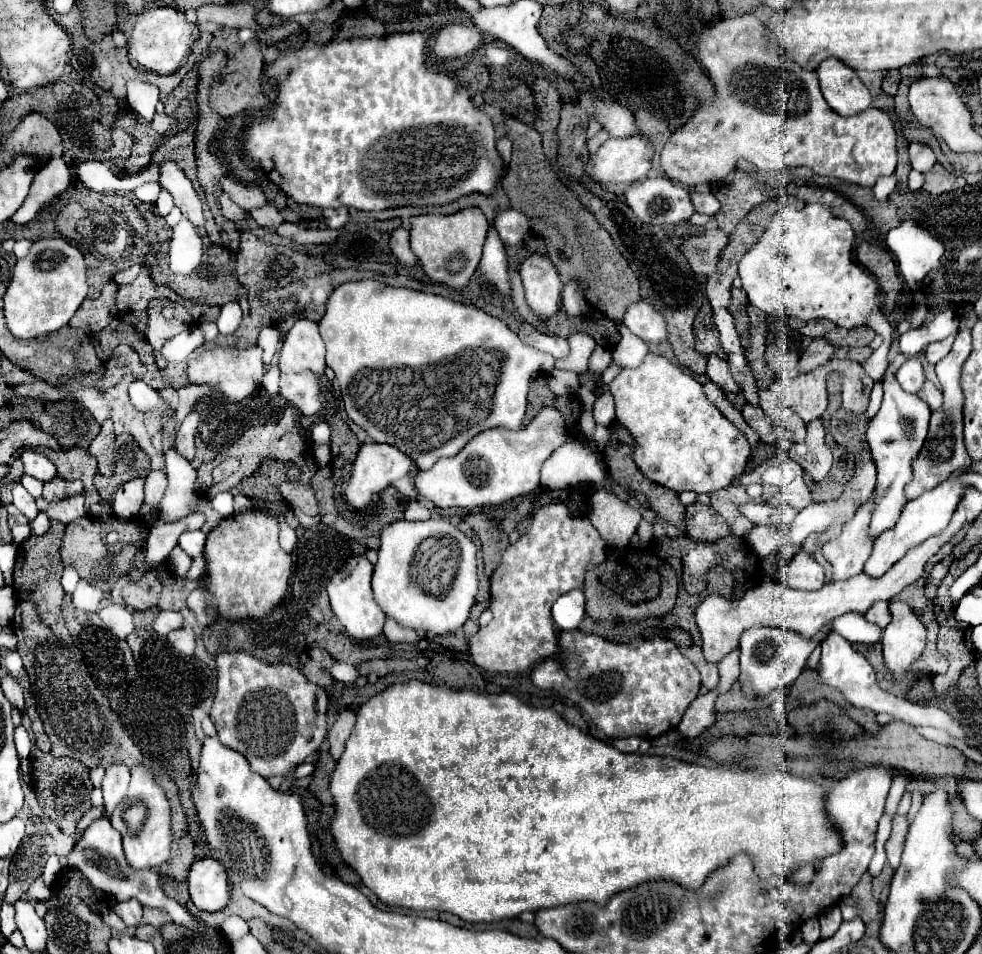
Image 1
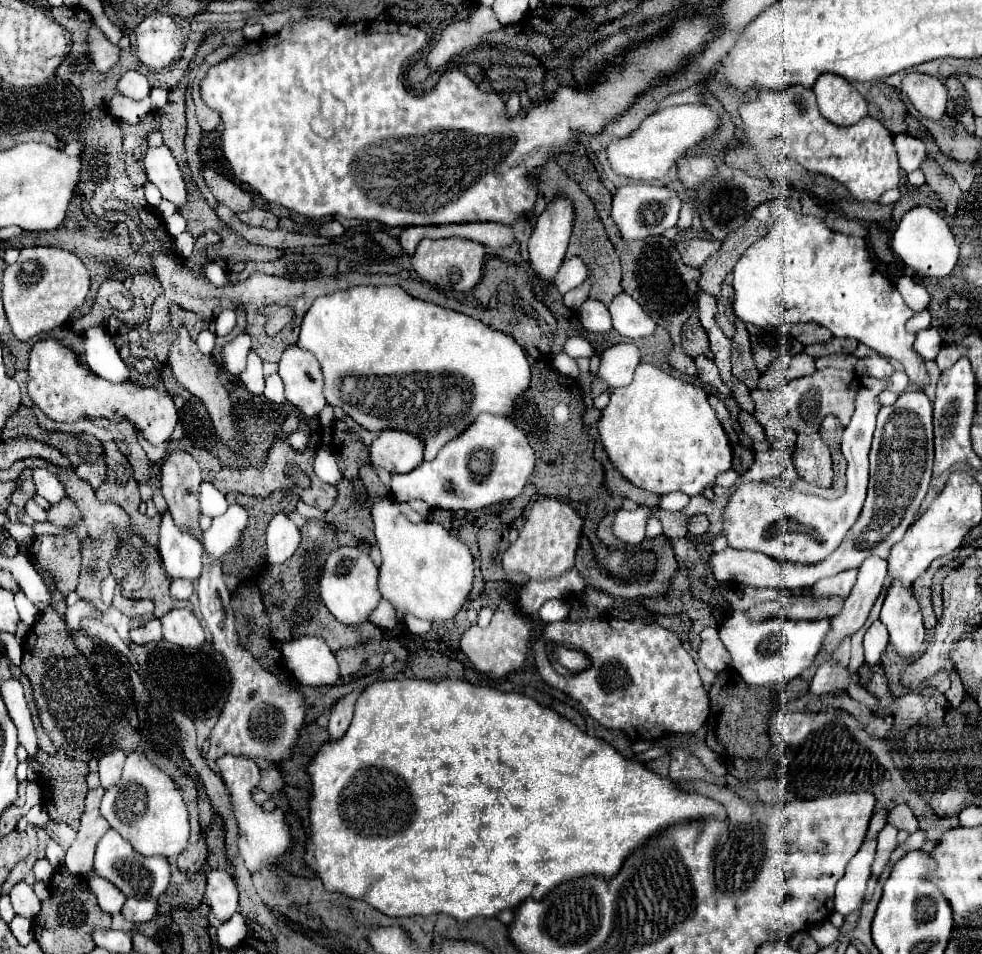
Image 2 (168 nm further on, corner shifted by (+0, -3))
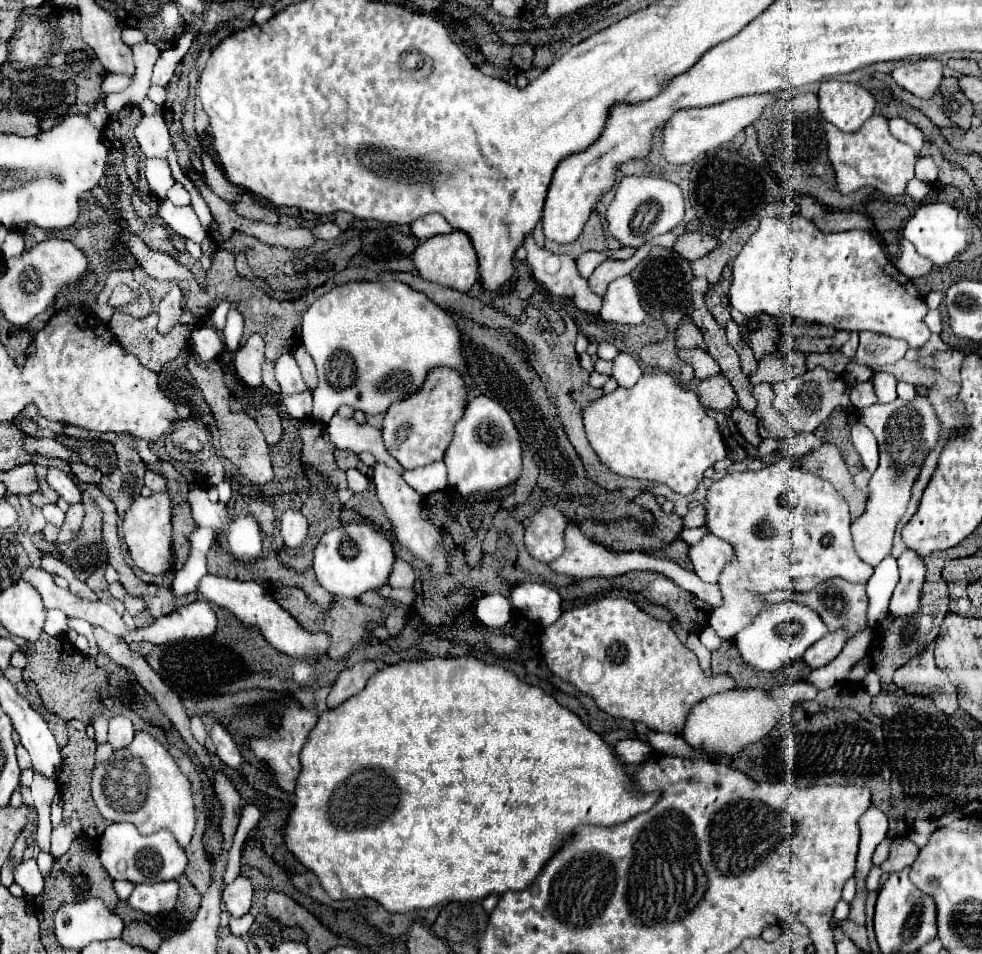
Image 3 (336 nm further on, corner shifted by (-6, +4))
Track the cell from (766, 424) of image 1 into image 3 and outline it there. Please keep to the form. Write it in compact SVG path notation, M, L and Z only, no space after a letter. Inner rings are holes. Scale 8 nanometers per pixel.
M734 408L732 414L730 414L730 418L736 422L736 426L738 426L740 434L746 438L746 442L750 442L752 446L758 446L762 442L762 438L756 432L758 422L756 422L754 414L748 414L748 412L740 410L740 408Z

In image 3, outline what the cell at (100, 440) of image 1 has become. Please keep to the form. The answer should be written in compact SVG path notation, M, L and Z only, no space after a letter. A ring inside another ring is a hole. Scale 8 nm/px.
M82 462L80 464L70 464L70 470L84 484L98 484L100 478L102 478L102 472L98 468L90 468L90 466L82 464Z

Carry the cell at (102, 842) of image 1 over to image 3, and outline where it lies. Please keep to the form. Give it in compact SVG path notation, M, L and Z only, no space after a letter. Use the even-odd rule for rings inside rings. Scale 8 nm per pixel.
M110 824L98 842L100 862L114 880L130 880L134 884L152 884L160 880L174 880L186 868L186 854L168 830L142 836L132 824Z

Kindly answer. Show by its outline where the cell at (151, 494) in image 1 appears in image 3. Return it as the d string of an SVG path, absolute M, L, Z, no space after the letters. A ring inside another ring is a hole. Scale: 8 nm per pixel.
M162 490L162 492L152 492L152 496L144 498L138 496L132 500L130 508L124 514L124 538L130 550L130 556L136 564L136 568L140 568L146 574L166 574L172 570L174 566L174 548L172 548L172 500L170 500L170 492Z

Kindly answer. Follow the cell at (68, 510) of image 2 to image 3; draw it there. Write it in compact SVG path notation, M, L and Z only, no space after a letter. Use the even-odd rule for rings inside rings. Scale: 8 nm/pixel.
M72 504L70 510L66 512L66 520L60 528L60 536L58 536L58 542L66 544L70 540L76 538L76 534L80 532L80 526L82 526L82 518L84 518L84 506L82 504Z

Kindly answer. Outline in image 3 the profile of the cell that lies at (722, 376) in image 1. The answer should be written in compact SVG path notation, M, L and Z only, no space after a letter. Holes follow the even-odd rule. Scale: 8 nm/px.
M700 348L678 350L678 356L680 356L680 360L684 360L686 364L690 364L694 368L694 376L698 380L720 374L720 368L716 366L716 362L712 362L712 358L710 358L710 354L706 354L706 350L700 350Z

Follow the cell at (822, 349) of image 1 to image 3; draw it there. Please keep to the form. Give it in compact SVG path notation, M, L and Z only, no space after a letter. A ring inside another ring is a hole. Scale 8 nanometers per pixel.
M796 352L796 354L766 354L758 360L758 368L754 372L754 376L750 376L750 384L760 384L760 382L768 382L768 384L776 384L788 378L794 378L798 374L806 372L804 366L806 356Z

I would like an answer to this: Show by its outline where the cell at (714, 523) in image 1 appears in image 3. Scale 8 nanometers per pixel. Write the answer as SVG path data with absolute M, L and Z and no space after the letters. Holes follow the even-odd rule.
M690 502L688 514L684 516L684 528L702 528L704 522L704 506L700 502Z

